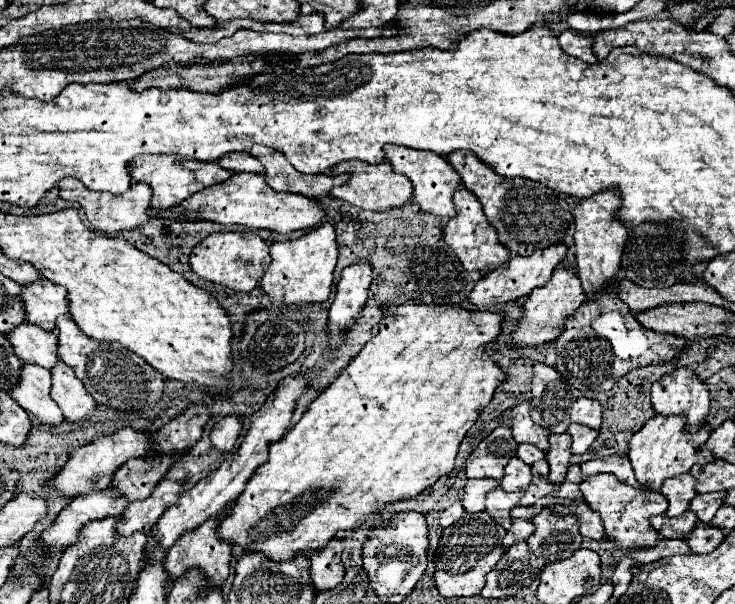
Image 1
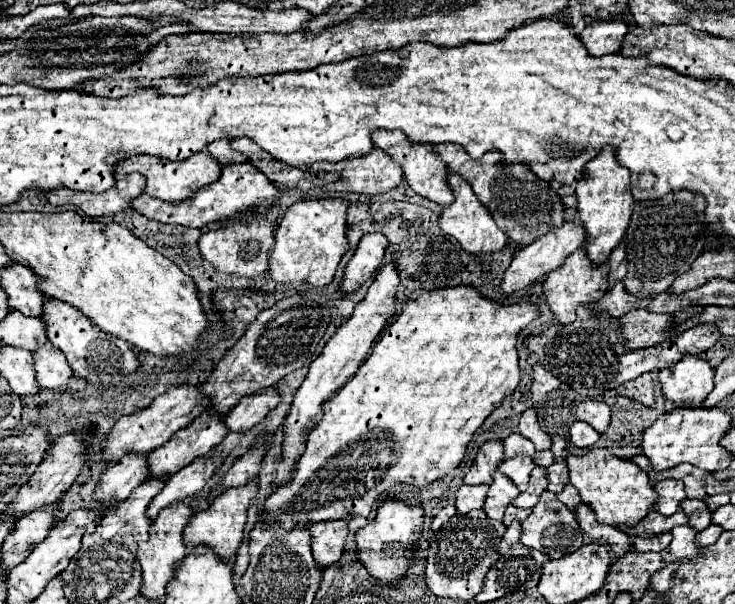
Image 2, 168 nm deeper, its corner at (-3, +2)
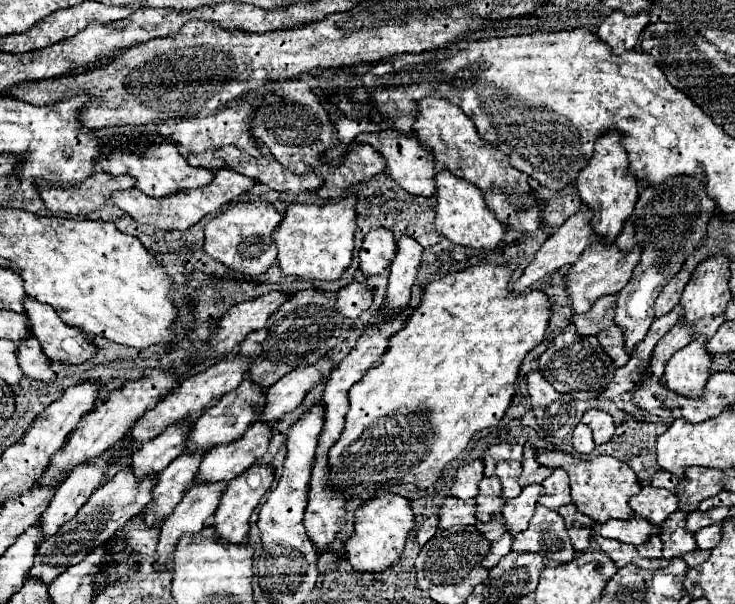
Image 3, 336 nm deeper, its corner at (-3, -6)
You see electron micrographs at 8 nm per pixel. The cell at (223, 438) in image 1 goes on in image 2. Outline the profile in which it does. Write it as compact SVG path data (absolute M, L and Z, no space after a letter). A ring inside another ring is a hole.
M270 386L266 390L258 390L258 394L250 394L226 414L226 426L232 432L246 432L252 426L260 424L270 410L274 410L280 404L280 392L276 386Z

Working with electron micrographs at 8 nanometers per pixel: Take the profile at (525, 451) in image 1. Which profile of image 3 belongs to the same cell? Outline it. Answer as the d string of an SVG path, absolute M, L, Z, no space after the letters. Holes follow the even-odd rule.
M496 444L496 446L490 446L486 458L484 458L484 474L486 476L492 476L494 470L496 470L496 464L502 462L502 460L516 460L516 462L522 462L522 446L518 444Z

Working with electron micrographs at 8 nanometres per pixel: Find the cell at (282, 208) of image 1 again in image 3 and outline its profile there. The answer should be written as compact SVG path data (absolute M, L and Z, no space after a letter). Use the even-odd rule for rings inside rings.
M222 168L218 172L214 172L214 180L198 190L184 190L178 192L174 196L166 196L166 198L150 198L146 194L142 194L138 188L132 190L124 190L114 194L114 204L118 208L122 208L126 214L130 214L138 224L152 224L160 230L186 230L192 228L194 224L198 224L206 214L214 214L220 208L228 206L230 202L234 202L240 194L244 194L246 190L250 190L256 182L232 168Z

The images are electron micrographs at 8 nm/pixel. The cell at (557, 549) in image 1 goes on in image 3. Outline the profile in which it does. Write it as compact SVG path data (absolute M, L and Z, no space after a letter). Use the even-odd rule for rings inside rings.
M536 506L536 514L530 520L530 526L514 536L514 552L538 552L544 558L570 562L576 556L576 550L568 538L568 530L562 522L562 516L554 510Z

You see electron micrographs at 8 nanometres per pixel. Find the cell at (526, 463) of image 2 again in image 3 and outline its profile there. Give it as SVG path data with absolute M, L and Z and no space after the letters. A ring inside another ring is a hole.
M500 462L496 466L496 476L500 478L502 482L502 494L504 498L514 498L520 494L520 484L518 484L518 478L522 474L522 464L520 462Z

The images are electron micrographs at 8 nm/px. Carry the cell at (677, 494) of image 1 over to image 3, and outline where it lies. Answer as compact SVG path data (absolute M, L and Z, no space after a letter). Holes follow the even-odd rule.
M644 486L640 494L630 498L630 508L634 510L634 514L650 518L650 522L662 526L666 518L678 510L678 498L666 488Z

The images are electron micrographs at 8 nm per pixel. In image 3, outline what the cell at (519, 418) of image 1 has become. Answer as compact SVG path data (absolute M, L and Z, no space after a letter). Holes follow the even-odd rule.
M530 442L524 444L524 460L522 460L524 472L522 472L522 480L520 480L522 486L534 484L534 482L540 484L546 476L552 474L552 468L546 468L546 466L542 466L542 464L538 462L536 450L538 450L538 448L536 448L534 444L530 444Z

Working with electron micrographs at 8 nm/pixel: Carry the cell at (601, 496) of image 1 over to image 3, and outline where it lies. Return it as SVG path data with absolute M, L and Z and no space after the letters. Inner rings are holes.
M538 450L538 462L548 468L564 468L570 476L570 488L572 488L572 502L588 514L594 522L602 524L610 518L616 520L630 520L634 516L632 508L628 506L630 496L638 494L642 490L634 470L612 458L612 456L596 456L592 460L574 460L570 454L560 450Z

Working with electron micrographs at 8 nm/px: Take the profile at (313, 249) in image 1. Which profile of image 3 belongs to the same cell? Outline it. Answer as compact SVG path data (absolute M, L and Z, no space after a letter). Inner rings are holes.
M350 194L340 202L316 206L316 204L290 204L286 208L286 216L280 226L274 230L274 244L278 248L278 266L286 276L300 276L310 280L334 282L342 276L342 272L350 266L352 250L354 250L354 228L356 228L356 212L354 212L356 196Z

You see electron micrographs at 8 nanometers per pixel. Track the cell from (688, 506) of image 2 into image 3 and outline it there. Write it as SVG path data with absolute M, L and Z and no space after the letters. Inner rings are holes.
M676 510L664 524L662 524L662 542L664 542L664 550L662 556L664 558L674 558L674 556L682 556L686 552L694 552L696 546L696 534L686 530L686 516L688 512L684 510Z

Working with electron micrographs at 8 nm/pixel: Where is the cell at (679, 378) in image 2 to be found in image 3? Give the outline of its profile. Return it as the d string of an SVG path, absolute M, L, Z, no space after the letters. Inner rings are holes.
M694 338L686 348L678 350L666 364L664 382L666 386L686 398L700 398L706 392L706 382L710 378L710 354L706 352L706 338Z

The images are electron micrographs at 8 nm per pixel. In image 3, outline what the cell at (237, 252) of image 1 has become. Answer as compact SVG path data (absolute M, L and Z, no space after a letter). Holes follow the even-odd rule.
M240 200L230 206L226 212L210 220L204 228L204 252L222 262L234 274L260 276L264 274L276 260L276 246L272 242L274 228L282 222L282 214L274 210L274 206L266 200Z

